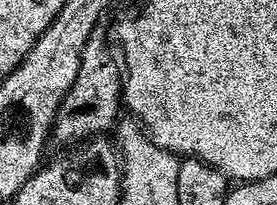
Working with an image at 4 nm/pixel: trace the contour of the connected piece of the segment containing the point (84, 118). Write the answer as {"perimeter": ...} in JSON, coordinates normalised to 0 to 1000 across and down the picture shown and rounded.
{"perimeter":[[[347,146],[307,205],[292,263],[292,322],[249,459],[235,459],[213,512],[213,561],[199,576],[195,678],[213,678],[227,712],[318,673],[354,668],[401,600],[419,600],[415,561],[437,546],[444,463],[444,376],[426,288],[401,278],[386,215],[372,200],[368,151]]]}

